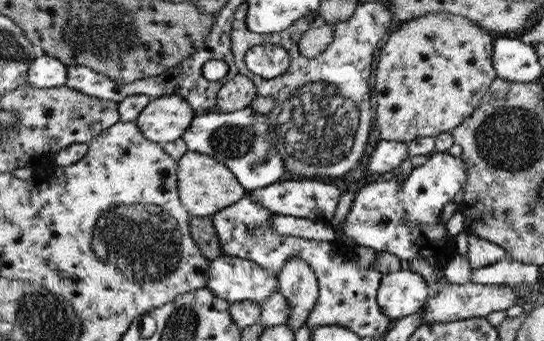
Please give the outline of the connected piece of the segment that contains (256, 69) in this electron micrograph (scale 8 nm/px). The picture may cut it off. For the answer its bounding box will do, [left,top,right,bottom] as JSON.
[246,44,291,79]

